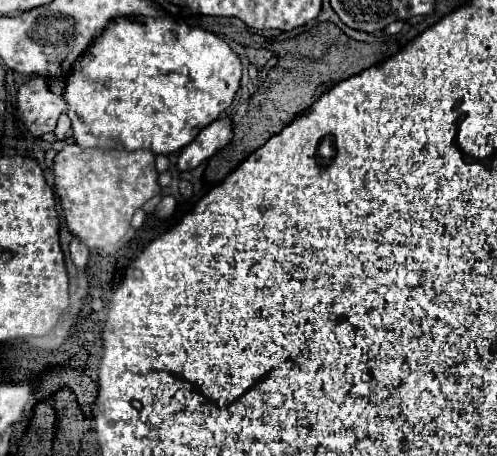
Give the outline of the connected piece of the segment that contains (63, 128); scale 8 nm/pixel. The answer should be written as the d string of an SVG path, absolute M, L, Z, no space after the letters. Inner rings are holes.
M61 114L61 118L59 118L59 124L57 124L57 128L55 128L55 140L57 140L57 142L65 140L65 138L67 138L67 134L69 134L69 130L71 130L69 116L67 116L67 114Z

